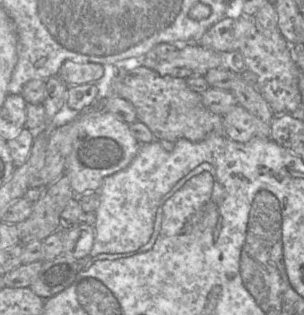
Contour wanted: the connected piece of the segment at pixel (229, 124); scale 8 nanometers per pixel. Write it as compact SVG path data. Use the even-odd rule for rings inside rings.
M239 104L222 117L224 134L233 141L246 143L253 138L271 137L270 123L263 122Z

